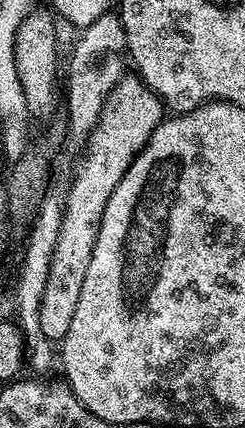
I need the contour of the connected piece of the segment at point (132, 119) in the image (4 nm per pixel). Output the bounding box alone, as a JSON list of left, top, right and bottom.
[40,76,163,343]

